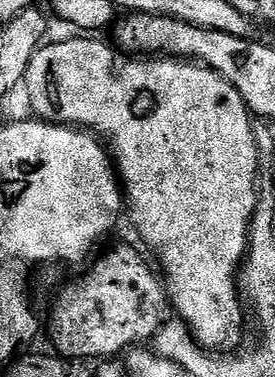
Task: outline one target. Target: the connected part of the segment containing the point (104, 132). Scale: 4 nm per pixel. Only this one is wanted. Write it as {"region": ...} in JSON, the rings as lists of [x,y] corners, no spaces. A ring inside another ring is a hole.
{"region":[[[101,38],[77,39],[81,40],[61,40],[58,44],[45,42],[33,53],[24,77],[27,91],[31,96],[32,115],[51,124],[76,126],[78,129],[88,130],[107,141],[107,148],[115,161],[115,171],[123,189],[127,216],[129,212],[129,220],[137,227],[142,242],[157,255],[157,260],[161,263],[159,272],[163,277],[163,287],[172,311],[173,308],[177,311],[174,313],[185,321],[190,334],[202,348],[229,350],[240,345],[242,305],[239,303],[239,269],[249,247],[249,223],[253,221],[253,211],[259,203],[257,136],[253,133],[254,121],[251,119],[249,107],[245,105],[243,98],[239,98],[239,90],[235,90],[231,82],[224,80],[218,72],[212,72],[196,62],[186,62],[176,58],[126,58],[112,43],[104,44]]]}

